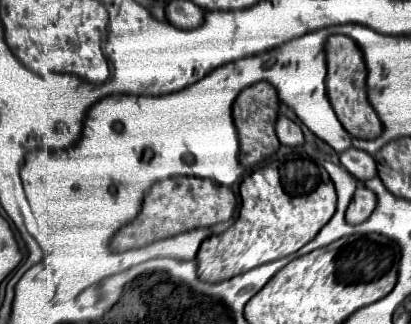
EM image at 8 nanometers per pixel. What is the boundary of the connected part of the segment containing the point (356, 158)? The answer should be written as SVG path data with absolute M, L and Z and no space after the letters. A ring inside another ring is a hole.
M349 147L347 151L341 153L341 165L359 181L367 181L377 175L375 159L369 153L355 147Z

